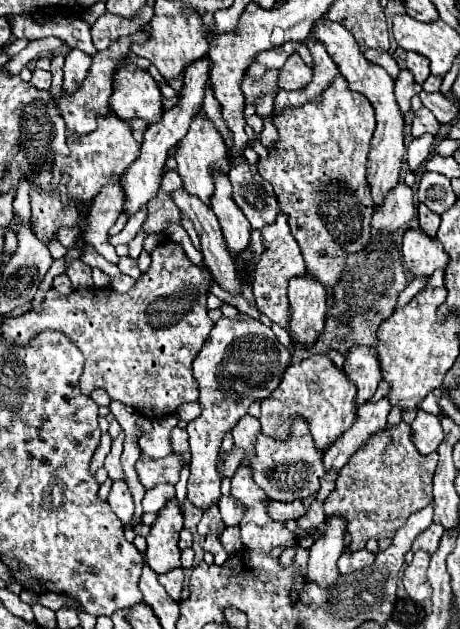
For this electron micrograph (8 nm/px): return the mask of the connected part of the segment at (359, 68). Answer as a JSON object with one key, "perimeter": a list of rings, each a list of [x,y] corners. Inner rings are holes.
{"perimeter":[[[320,18],[320,22],[316,22],[316,26],[312,28],[312,38],[324,44],[326,52],[338,64],[342,76],[348,80],[348,86],[356,92],[362,92],[376,110],[376,130],[374,130],[372,146],[368,154],[368,172],[366,172],[366,180],[372,192],[372,204],[376,208],[380,206],[380,202],[384,202],[384,198],[388,196],[388,190],[392,190],[392,186],[396,186],[396,182],[400,180],[400,162],[402,162],[402,156],[406,154],[404,134],[402,134],[404,118],[394,98],[394,80],[380,66],[364,58],[358,42],[354,40],[352,32],[348,32],[346,26],[340,26],[338,22],[332,22],[328,18]]]}

